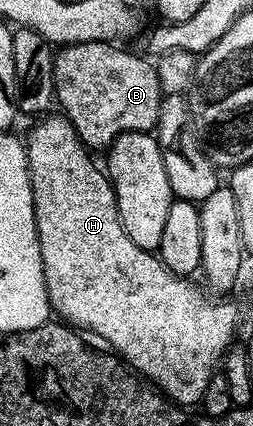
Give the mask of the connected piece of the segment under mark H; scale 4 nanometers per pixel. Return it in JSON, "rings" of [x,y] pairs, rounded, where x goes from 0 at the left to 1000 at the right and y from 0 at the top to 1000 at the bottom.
{"rings":[[[229,272],[229,277],[194,275],[166,275],[150,284],[166,286],[119,310],[115,324],[107,322],[99,354],[115,369],[115,420],[130,434],[130,486],[138,488],[138,516],[146,519],[162,617],[178,631],[178,674],[186,676],[186,695],[194,697],[206,735],[245,758],[269,761],[308,777],[340,779],[336,775],[356,775],[360,782],[387,784],[419,803],[411,810],[458,838],[474,840],[498,862],[522,864],[561,890],[585,892],[609,908],[632,911],[672,944],[719,958],[763,958],[775,944],[783,951],[806,937],[826,897],[862,876],[897,824],[925,810],[921,782],[937,775],[937,718],[921,709],[854,709],[842,702],[854,697],[838,688],[814,685],[791,669],[779,674],[763,657],[751,657],[743,650],[680,643],[636,617],[632,603],[609,589],[549,582],[549,573],[534,573],[534,563],[518,563],[518,554],[502,554],[502,545],[478,533],[478,509],[462,495],[462,472],[447,458],[447,432],[423,415],[419,401],[403,392],[395,399],[368,383],[372,364],[352,345],[320,336],[296,300],[277,291],[269,277],[253,272]]]}

